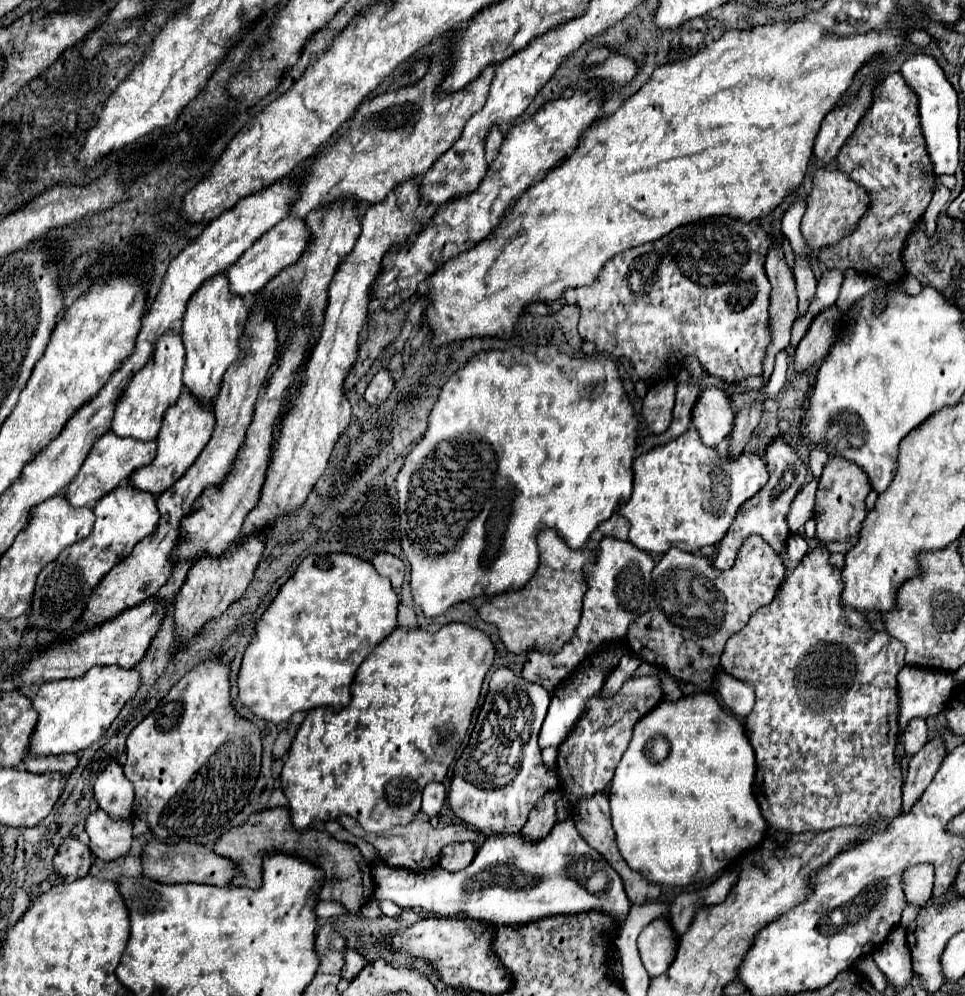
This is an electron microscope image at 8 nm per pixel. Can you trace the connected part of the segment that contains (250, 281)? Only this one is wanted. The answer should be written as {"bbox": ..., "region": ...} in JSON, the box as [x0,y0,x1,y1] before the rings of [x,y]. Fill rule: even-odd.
{"bbox":[223,218,307,296],"region":[[[283,218],[279,224],[275,224],[271,230],[267,230],[251,248],[247,248],[247,252],[243,252],[243,256],[231,264],[223,274],[229,278],[229,290],[237,296],[247,296],[247,294],[255,294],[257,290],[263,288],[263,284],[267,284],[281,268],[297,262],[297,258],[301,256],[301,252],[305,250],[307,244],[307,228],[303,220],[297,218]]]}

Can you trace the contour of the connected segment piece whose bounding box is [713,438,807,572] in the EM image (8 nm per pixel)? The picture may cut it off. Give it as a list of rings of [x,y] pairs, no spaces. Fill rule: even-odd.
[[[777,438],[765,452],[765,462],[767,462],[767,470],[769,470],[769,482],[763,486],[761,492],[757,492],[751,500],[747,500],[731,528],[727,530],[725,538],[719,542],[719,550],[717,550],[717,558],[715,558],[715,568],[719,572],[731,568],[731,554],[737,552],[737,548],[741,546],[741,542],[749,536],[749,534],[761,534],[763,540],[767,544],[771,544],[771,548],[781,554],[787,538],[789,538],[789,526],[787,526],[787,512],[789,512],[789,506],[791,502],[795,500],[795,496],[799,494],[799,490],[803,488],[805,480],[807,480],[807,468],[805,468],[805,462],[803,458],[799,456],[799,452],[795,448],[791,448],[785,440]]]

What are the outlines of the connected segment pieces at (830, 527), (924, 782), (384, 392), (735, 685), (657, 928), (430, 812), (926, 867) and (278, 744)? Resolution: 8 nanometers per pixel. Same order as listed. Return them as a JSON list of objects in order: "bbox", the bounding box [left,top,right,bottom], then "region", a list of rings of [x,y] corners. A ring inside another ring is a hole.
[{"bbox":[815,456,871,542],"region":[[[831,456],[817,488],[815,498],[815,520],[817,520],[817,540],[821,542],[847,542],[861,530],[861,522],[867,514],[865,498],[871,492],[867,474],[853,462],[839,456]]]},{"bbox":[903,736,947,810],"region":[[[935,736],[911,758],[907,778],[903,784],[903,810],[911,810],[911,806],[921,798],[935,772],[939,770],[945,754],[947,750],[943,738]]]},{"bbox":[365,370,395,406],"region":[[[379,370],[373,380],[369,382],[367,390],[365,390],[365,400],[371,404],[371,406],[379,406],[381,402],[385,402],[391,394],[391,390],[395,388],[395,382],[393,378],[389,376],[387,370]]]},{"bbox":[715,670,755,718],"region":[[[721,670],[717,674],[715,688],[717,688],[725,708],[731,710],[735,716],[745,718],[751,712],[751,708],[755,704],[755,692],[749,684],[745,684],[745,682],[741,682],[741,680],[737,680],[731,674]]]},{"bbox":[637,916,677,976],"region":[[[661,916],[647,924],[639,934],[637,946],[641,962],[649,976],[661,976],[663,972],[667,972],[677,952],[677,936],[671,920]]]},{"bbox":[421,782,447,816],"region":[[[441,782],[427,784],[427,788],[423,790],[421,812],[425,812],[427,816],[437,816],[441,812],[441,808],[445,806],[445,800],[447,800],[447,790]]]},{"bbox":[903,864,934,908],"region":[[[917,864],[905,870],[903,884],[905,898],[909,904],[923,908],[931,898],[931,888],[934,883],[933,864]]]},{"bbox":[273,726,295,758],"region":[[[287,726],[285,730],[281,730],[277,740],[275,740],[275,744],[273,744],[273,756],[283,758],[287,754],[293,738],[295,738],[295,726]]]}]

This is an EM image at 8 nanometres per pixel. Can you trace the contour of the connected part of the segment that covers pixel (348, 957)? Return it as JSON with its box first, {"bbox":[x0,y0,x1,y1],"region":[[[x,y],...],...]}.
{"bbox":[341,950,367,980],"region":[[[347,950],[345,954],[345,966],[343,966],[343,972],[341,972],[341,980],[353,980],[355,974],[367,964],[367,960],[357,954],[355,950]]]}

